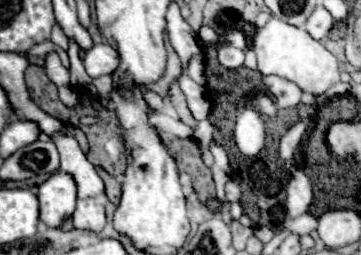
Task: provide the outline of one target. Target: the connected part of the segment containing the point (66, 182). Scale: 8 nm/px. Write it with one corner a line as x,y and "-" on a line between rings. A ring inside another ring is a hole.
55,171
45,183
39,185
39,217
49,227
61,227
71,217
77,201
77,181
65,171

